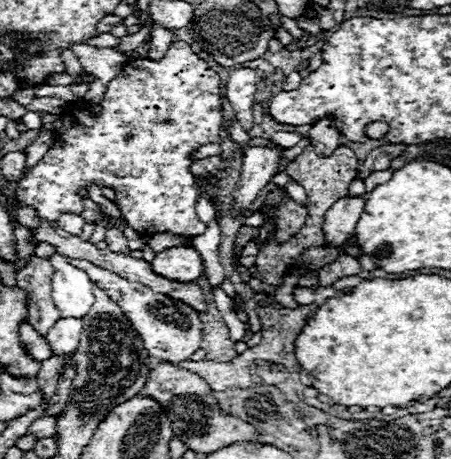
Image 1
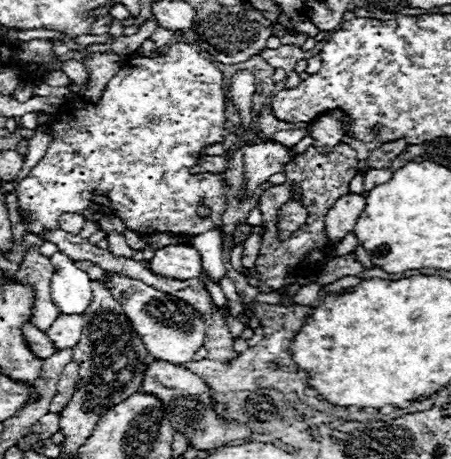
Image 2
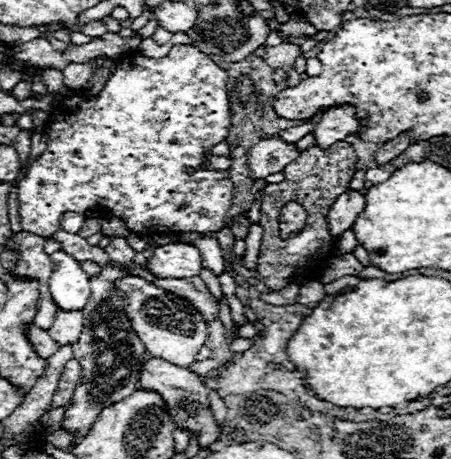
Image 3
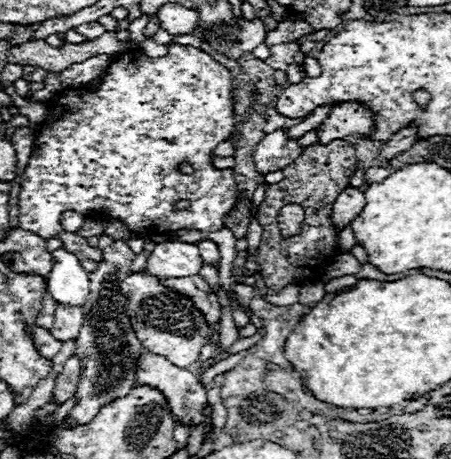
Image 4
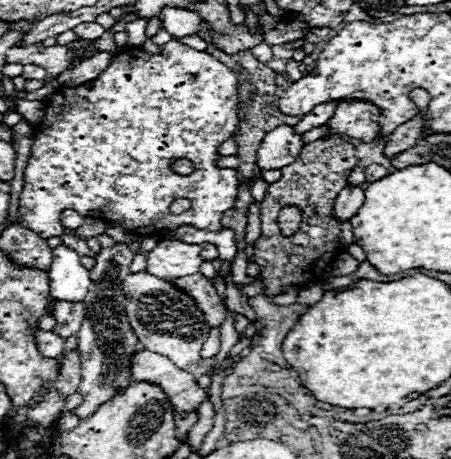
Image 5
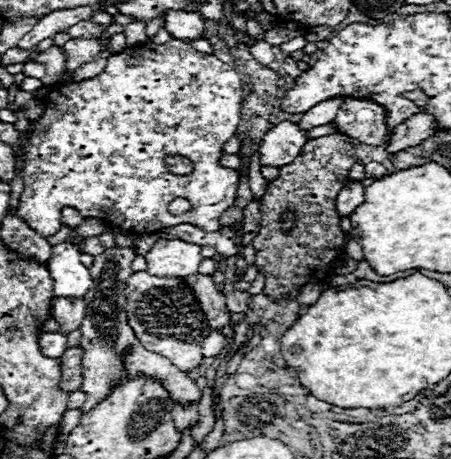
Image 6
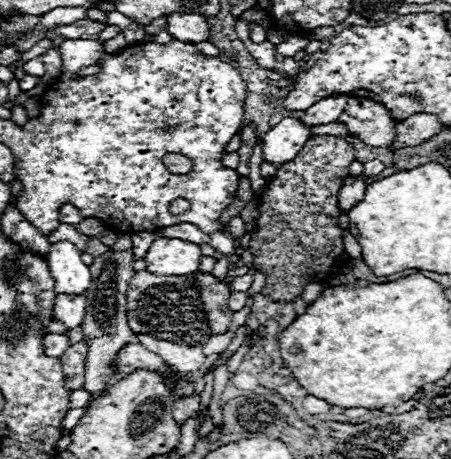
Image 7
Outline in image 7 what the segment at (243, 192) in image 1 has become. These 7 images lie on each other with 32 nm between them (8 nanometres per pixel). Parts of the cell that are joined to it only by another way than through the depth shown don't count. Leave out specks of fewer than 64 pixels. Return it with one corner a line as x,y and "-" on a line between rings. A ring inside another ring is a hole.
282,118
262,138
264,160
272,164
290,162
300,152
300,148
306,144
306,140
312,136
312,128
314,126
304,126
296,118

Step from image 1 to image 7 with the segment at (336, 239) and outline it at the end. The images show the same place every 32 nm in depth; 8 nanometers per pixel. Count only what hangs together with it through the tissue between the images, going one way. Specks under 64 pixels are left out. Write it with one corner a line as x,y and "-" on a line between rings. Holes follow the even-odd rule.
346,176
346,180
342,182
342,190
340,190
340,194
338,194
340,210
348,212
356,202
362,200
364,190
366,190
366,186
368,186
366,180
368,180
366,176

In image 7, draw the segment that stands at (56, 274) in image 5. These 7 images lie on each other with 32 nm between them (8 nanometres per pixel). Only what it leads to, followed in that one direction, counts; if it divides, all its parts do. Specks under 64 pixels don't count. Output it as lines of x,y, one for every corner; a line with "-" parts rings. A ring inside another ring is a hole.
60,240
50,244
48,252
48,266
50,274
56,280
56,292
62,294
80,294
84,292
90,282
90,268
80,260
82,252
68,240

